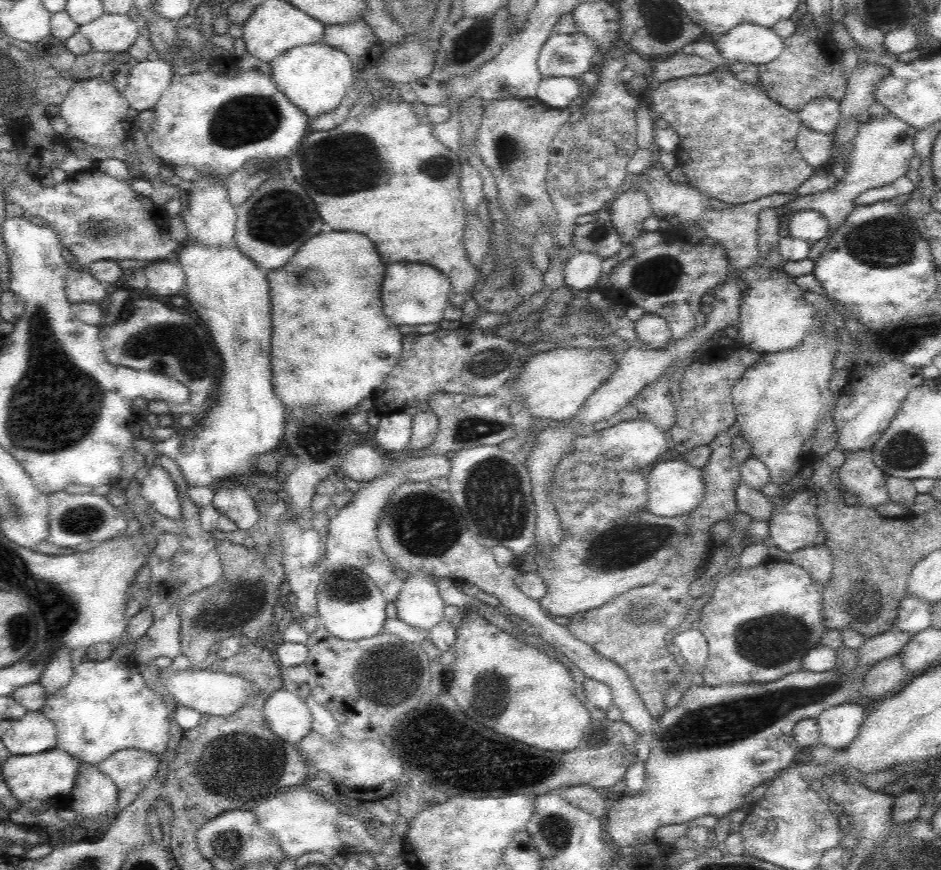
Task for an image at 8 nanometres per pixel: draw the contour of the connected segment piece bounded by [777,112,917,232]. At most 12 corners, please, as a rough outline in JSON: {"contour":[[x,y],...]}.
{"contour":[[890,114],[860,124],[846,176],[783,210],[835,232],[870,188],[906,175],[916,129]]}

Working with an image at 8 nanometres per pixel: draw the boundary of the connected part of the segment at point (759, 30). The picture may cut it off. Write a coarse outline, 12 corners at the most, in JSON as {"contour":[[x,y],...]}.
{"contour":[[737,24],[716,40],[728,62],[763,65],[784,50],[771,28]]}

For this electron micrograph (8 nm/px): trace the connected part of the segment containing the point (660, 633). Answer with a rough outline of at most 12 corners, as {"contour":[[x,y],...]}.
{"contour":[[732,438],[653,583],[575,614],[572,636],[626,670],[656,720],[686,670],[667,647],[692,610],[710,526],[739,513]]}

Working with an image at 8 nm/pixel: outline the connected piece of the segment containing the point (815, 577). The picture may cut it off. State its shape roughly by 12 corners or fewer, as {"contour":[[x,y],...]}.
{"contour":[[826,545],[789,553],[814,582],[830,580],[833,556]]}

